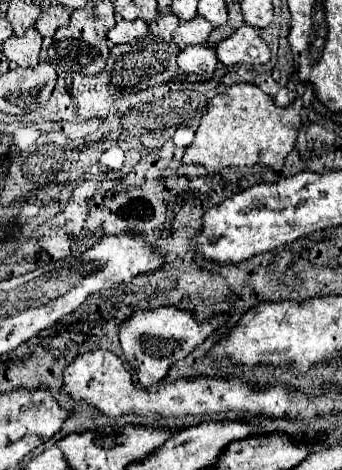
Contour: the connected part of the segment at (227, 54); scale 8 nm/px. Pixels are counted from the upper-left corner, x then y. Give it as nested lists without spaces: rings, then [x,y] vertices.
[[[243,24],[229,38],[215,46],[217,60],[225,66],[233,64],[265,64],[269,60],[269,46],[249,24]]]

